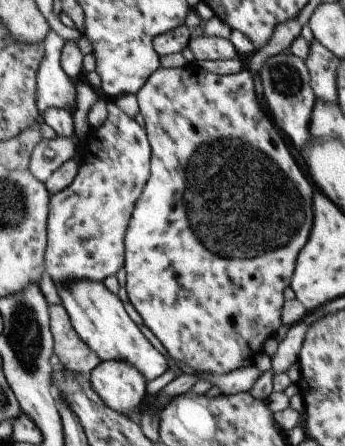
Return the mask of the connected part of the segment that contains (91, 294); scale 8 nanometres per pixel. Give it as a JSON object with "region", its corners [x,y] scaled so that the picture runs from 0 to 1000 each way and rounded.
{"region":[[[209,628],[165,643],[177,682],[194,697],[226,756],[301,807],[365,807],[423,843],[426,854],[464,845],[499,823],[470,789],[449,780],[414,749],[414,733],[391,724],[342,664],[319,655],[301,632]]]}

